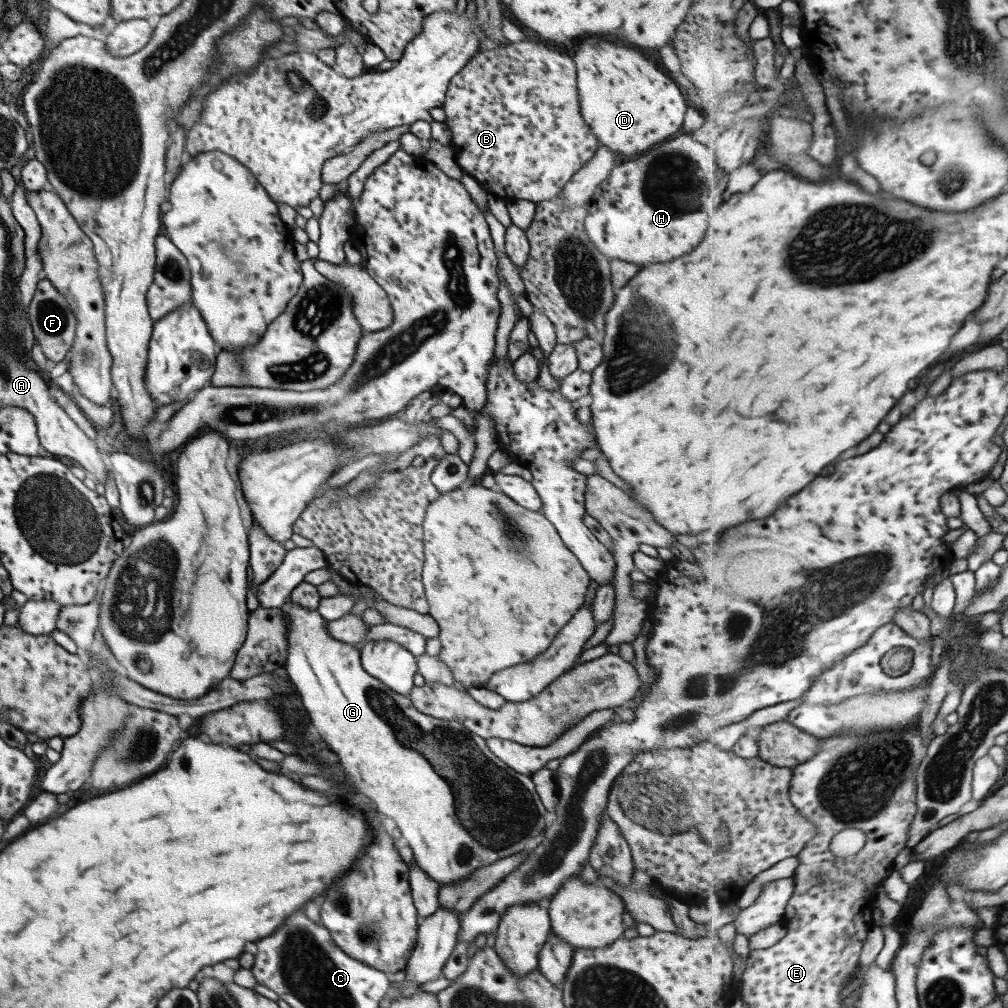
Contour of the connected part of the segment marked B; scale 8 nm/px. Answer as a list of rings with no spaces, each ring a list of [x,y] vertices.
[[[531,37],[525,38],[517,43],[508,43],[499,47],[487,46],[473,55],[473,58],[454,77],[451,77],[447,90],[445,91],[444,101],[441,110],[445,114],[444,123],[451,132],[450,142],[452,143],[455,162],[461,170],[472,177],[480,186],[492,196],[503,200],[505,204],[513,200],[521,199],[533,204],[553,199],[569,178],[579,170],[579,167],[586,165],[590,158],[594,156],[599,142],[593,133],[588,130],[588,124],[583,120],[579,112],[578,92],[576,87],[576,68],[573,60],[557,48],[547,48],[549,44],[543,44]]]

